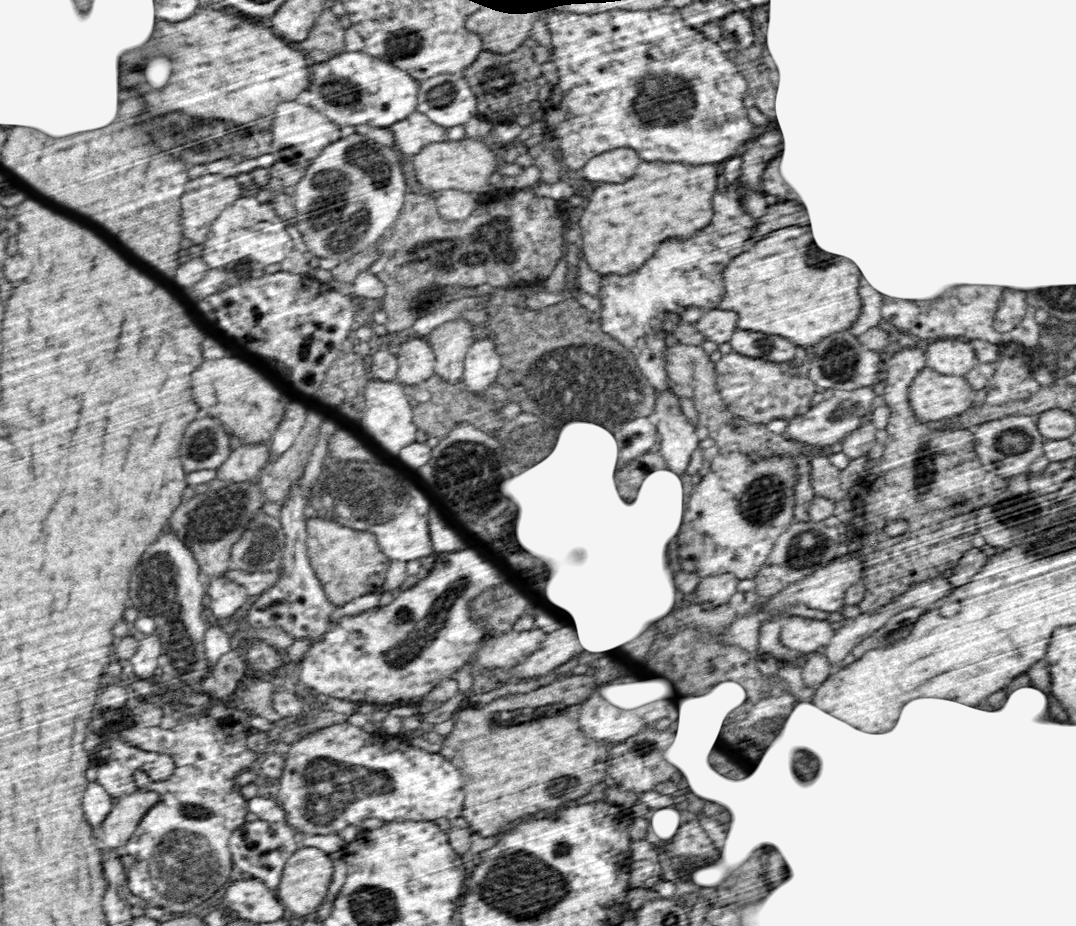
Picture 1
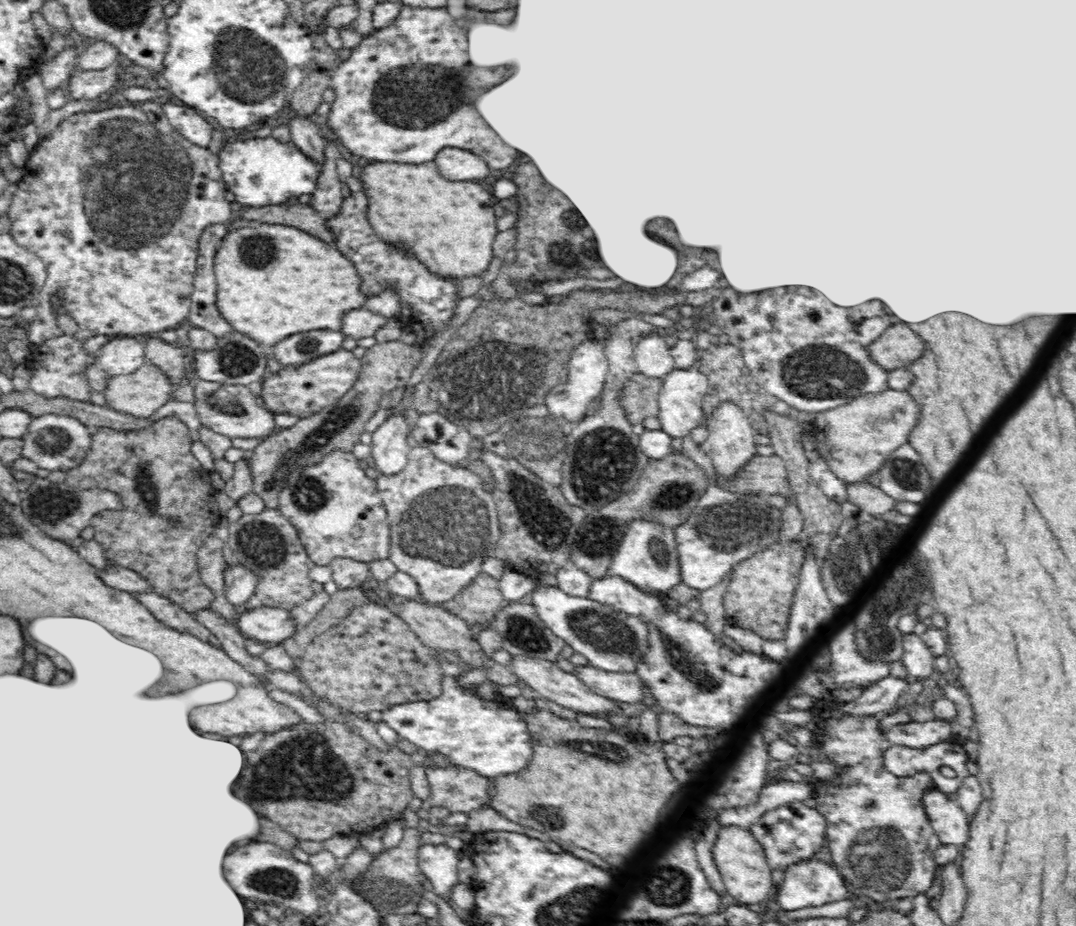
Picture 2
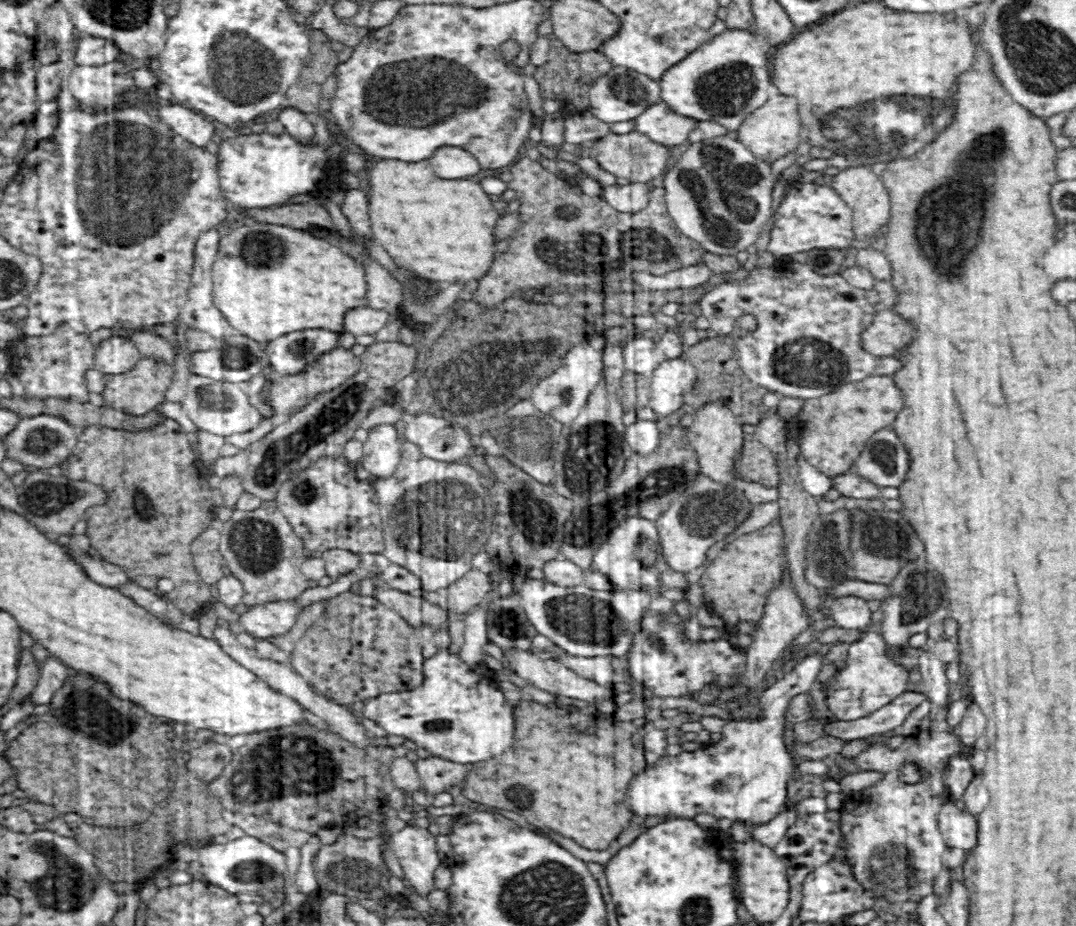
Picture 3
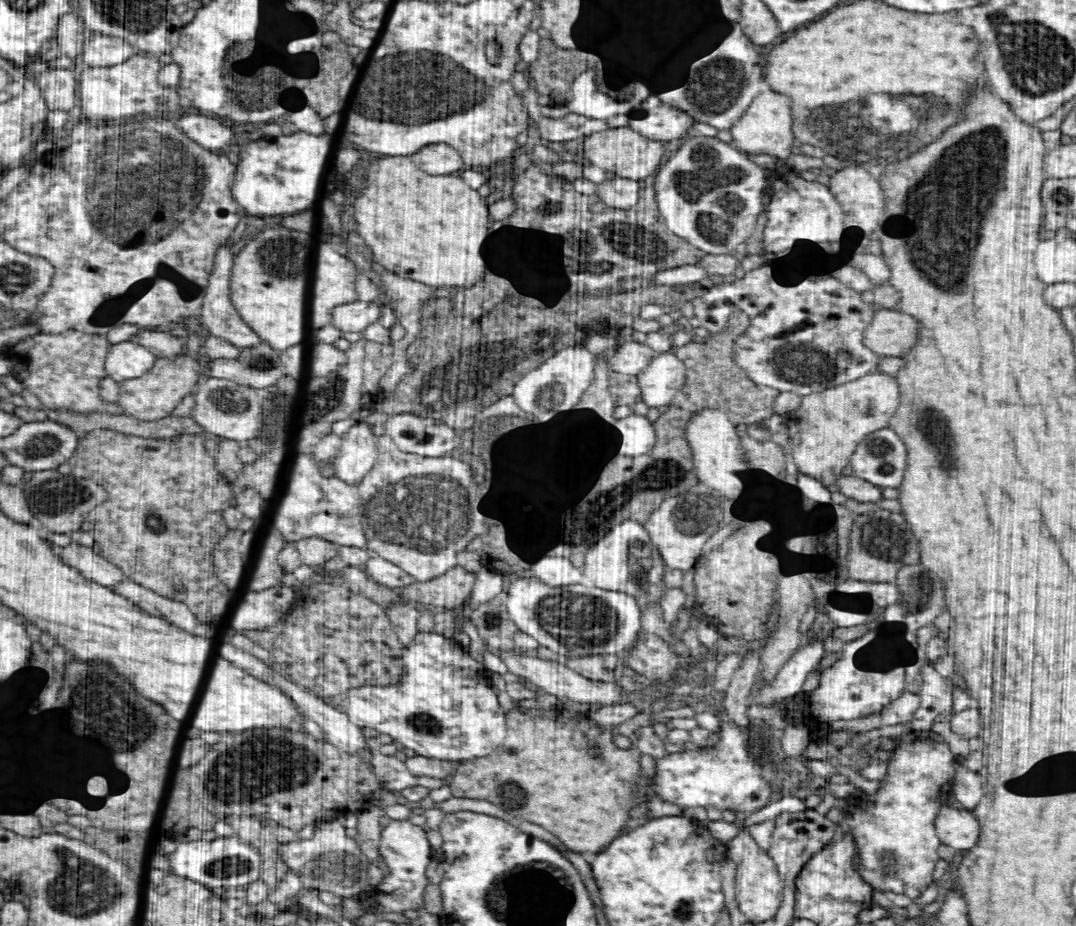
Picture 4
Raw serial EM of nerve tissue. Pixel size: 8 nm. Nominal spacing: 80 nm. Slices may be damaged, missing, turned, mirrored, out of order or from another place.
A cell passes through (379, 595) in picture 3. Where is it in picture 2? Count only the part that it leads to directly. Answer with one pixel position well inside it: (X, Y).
(434, 625)

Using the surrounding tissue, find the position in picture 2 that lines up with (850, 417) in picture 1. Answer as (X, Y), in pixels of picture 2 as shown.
(224, 413)

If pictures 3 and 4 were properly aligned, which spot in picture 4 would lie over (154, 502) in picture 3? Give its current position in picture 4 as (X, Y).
(170, 506)

